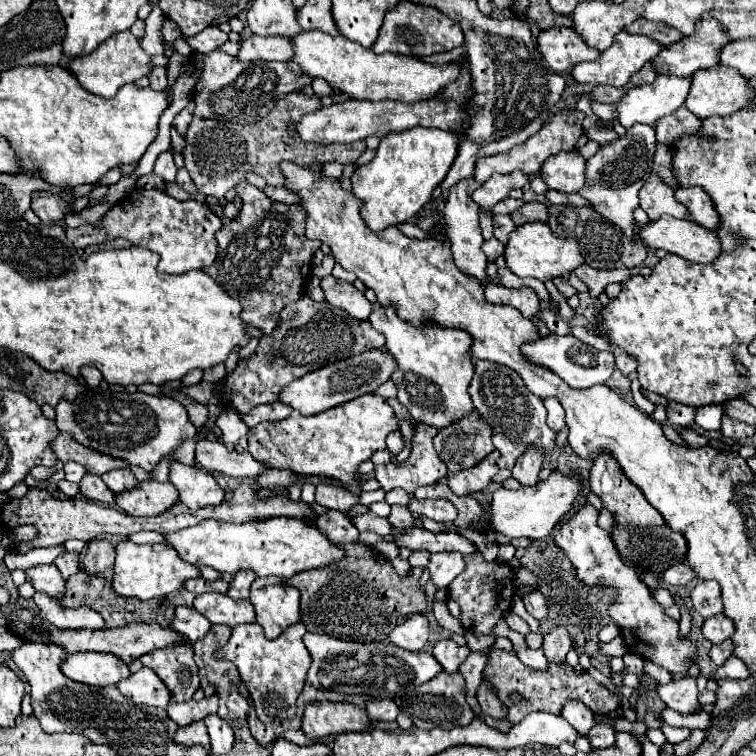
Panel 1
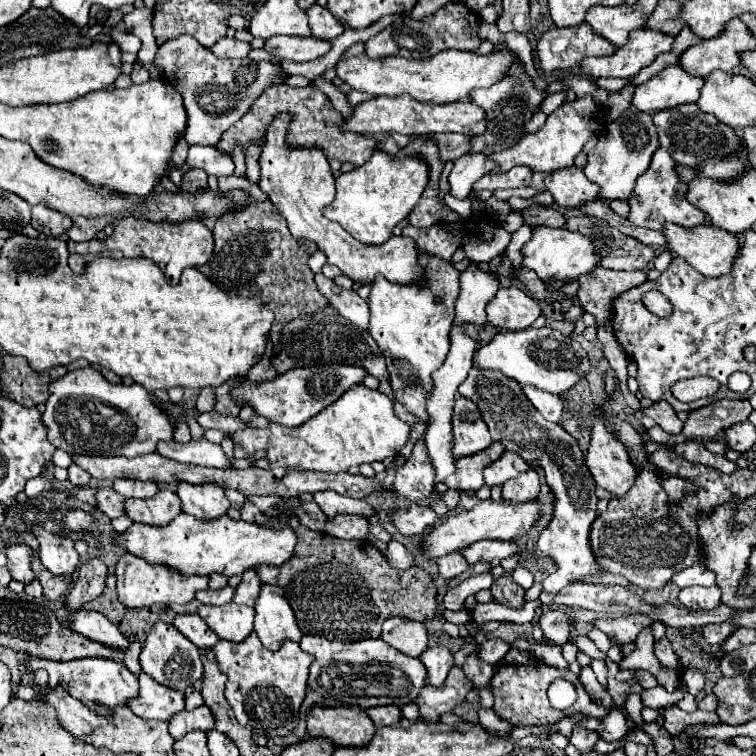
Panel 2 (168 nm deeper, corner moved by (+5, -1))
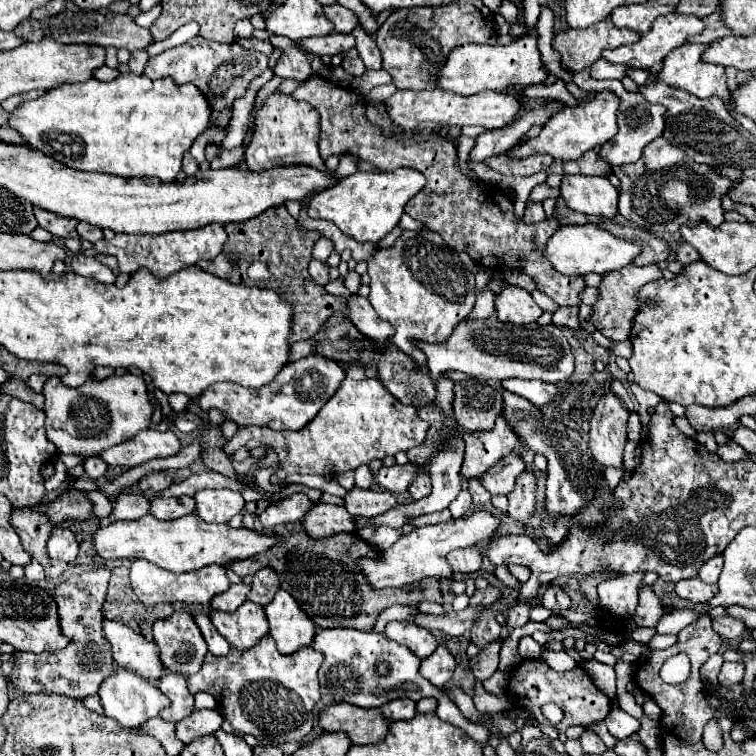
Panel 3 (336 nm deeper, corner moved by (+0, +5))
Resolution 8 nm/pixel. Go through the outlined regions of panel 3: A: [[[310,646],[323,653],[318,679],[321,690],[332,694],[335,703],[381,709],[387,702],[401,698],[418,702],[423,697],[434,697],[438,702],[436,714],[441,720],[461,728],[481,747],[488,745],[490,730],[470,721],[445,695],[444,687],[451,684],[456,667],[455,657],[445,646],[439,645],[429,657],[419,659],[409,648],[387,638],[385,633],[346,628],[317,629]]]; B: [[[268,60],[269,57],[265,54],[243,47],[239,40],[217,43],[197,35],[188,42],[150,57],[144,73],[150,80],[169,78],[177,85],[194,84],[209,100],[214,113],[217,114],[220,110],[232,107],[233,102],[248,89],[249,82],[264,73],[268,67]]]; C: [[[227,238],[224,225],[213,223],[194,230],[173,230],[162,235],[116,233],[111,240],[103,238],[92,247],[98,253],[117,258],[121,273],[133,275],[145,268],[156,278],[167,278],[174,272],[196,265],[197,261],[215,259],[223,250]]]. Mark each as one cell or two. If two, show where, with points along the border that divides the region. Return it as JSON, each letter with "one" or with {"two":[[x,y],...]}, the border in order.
{"A":{"two":[[421,659],[418,671],[431,683],[443,689]]},"B":"one","C":"one"}

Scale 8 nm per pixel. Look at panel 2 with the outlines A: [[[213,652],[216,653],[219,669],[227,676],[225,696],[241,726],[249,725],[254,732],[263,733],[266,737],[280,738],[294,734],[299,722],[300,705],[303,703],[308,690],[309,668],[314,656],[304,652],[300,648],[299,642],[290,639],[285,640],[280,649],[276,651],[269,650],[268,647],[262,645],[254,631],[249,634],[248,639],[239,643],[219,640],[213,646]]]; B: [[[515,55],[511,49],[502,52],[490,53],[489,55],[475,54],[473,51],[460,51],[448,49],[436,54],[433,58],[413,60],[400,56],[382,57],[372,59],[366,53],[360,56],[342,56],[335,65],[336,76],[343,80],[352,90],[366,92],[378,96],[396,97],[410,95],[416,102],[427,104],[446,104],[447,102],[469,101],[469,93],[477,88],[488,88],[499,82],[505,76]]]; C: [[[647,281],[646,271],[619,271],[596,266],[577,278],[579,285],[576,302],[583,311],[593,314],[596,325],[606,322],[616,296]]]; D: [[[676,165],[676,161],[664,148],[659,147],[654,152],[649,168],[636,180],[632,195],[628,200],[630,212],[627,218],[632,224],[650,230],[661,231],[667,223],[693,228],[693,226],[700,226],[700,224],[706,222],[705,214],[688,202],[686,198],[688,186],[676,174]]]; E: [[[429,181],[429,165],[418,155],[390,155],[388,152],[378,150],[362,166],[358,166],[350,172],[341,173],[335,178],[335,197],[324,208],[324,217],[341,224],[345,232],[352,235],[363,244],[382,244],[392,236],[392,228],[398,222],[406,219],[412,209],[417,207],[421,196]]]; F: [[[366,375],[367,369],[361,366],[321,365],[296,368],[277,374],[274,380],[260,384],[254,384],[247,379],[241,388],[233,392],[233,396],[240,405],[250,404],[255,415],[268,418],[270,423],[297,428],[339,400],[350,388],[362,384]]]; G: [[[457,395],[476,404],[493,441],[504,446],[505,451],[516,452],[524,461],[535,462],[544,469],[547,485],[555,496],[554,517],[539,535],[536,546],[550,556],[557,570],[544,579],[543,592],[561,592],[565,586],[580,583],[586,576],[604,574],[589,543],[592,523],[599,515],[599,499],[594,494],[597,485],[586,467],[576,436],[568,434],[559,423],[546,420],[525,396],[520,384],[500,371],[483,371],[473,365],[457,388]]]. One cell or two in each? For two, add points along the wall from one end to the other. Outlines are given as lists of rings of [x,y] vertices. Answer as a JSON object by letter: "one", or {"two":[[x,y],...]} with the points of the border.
{"A":"one","B":"one","C":"one","D":"one","E":"one","F":"one","G":"one"}

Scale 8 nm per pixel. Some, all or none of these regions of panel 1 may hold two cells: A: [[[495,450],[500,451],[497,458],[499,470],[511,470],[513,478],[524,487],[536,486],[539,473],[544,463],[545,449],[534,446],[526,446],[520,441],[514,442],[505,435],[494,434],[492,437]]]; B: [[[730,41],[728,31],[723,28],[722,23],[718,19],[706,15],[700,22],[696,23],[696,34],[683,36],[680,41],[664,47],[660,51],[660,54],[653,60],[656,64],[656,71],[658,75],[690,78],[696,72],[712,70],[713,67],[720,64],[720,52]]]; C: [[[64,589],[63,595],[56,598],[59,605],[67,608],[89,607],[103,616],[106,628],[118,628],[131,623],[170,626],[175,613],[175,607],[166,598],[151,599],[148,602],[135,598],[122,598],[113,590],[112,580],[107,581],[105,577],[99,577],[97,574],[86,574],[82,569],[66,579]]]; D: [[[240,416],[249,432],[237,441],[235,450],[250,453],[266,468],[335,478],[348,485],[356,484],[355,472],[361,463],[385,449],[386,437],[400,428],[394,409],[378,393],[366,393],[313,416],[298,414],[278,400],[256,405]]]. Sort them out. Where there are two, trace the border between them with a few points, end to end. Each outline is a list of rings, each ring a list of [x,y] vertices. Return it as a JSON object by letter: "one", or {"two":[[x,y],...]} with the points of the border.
{"A":{"two":[[527,446],[519,458],[511,470]]},"B":"one","C":"one","D":{"two":[[293,411],[281,420],[261,422],[249,428]]}}

